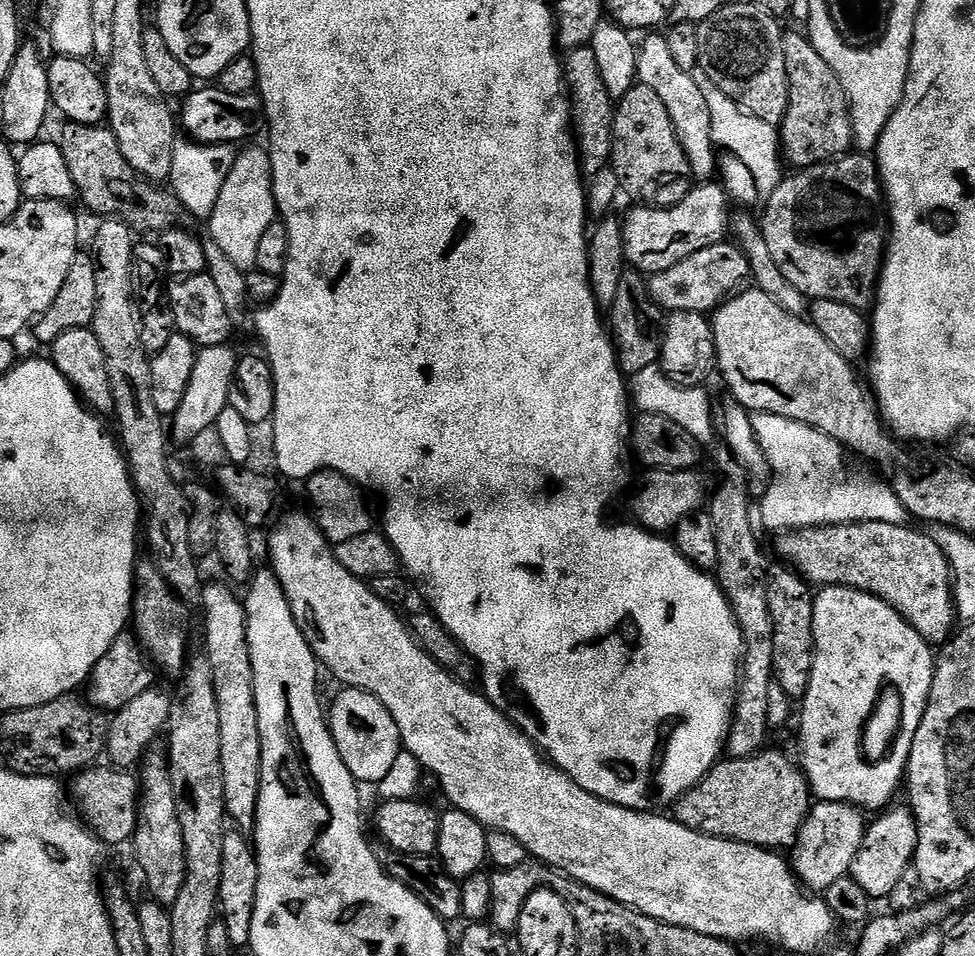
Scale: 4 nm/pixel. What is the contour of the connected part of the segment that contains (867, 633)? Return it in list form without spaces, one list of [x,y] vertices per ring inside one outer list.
[[[824,586],[814,596],[814,634],[816,635],[816,657],[812,663],[812,677],[808,691],[802,697],[804,709],[800,712],[800,752],[804,755],[802,771],[807,779],[811,795],[817,801],[844,800],[861,810],[876,808],[884,810],[893,803],[892,795],[901,791],[906,780],[910,750],[914,746],[914,731],[918,720],[912,714],[905,715],[903,727],[896,735],[891,751],[884,759],[869,763],[861,751],[861,736],[864,726],[871,718],[879,701],[880,694],[886,688],[884,680],[896,676],[899,672],[908,672],[916,680],[916,696],[920,702],[927,701],[928,691],[932,689],[934,671],[934,652],[920,635],[899,616],[886,602],[868,592],[859,592],[857,588]]]

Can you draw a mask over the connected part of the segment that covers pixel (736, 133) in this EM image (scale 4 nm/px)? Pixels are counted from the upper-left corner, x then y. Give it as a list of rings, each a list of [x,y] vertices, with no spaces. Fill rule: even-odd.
[[[699,67],[692,72],[692,77],[698,85],[698,90],[705,97],[706,103],[709,104],[711,134],[716,146],[725,153],[736,155],[750,168],[762,200],[772,197],[774,190],[778,188],[784,177],[779,131],[775,125],[745,114],[728,95],[722,93],[722,90],[714,85],[706,72]]]

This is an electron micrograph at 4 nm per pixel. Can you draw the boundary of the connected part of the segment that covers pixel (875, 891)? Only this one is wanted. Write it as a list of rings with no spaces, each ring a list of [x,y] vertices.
[[[889,807],[881,811],[876,821],[869,823],[864,829],[864,841],[852,863],[850,880],[853,885],[873,898],[888,896],[904,880],[904,875],[910,872],[914,864],[918,830],[916,817],[911,807]]]

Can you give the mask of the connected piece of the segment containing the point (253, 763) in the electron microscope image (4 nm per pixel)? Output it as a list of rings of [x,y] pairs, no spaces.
[[[212,584],[203,589],[202,605],[204,604],[204,640],[208,643],[206,655],[212,673],[214,674],[214,690],[218,694],[218,719],[222,725],[222,782],[226,786],[226,816],[229,821],[232,820],[239,831],[248,834],[255,829],[256,826],[256,811],[258,810],[258,798],[260,797],[260,767],[262,766],[262,742],[260,741],[260,730],[258,728],[258,710],[256,709],[256,699],[254,698],[254,670],[252,669],[252,644],[248,636],[248,614],[244,611],[244,606],[241,597],[236,597],[228,588],[223,588],[220,584]]]

